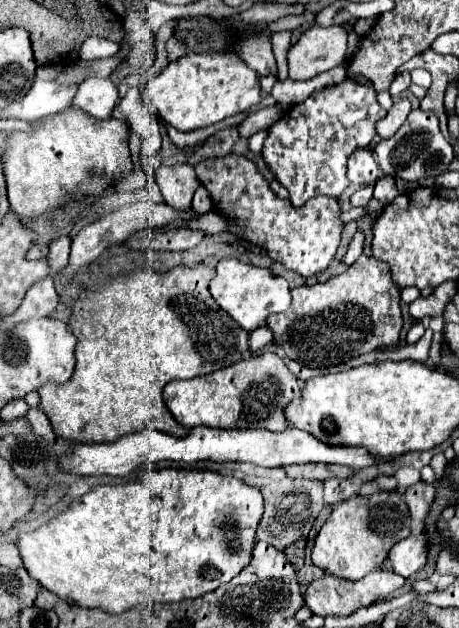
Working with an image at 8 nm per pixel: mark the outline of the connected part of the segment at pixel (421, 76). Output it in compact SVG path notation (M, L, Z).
M414 69L412 71L412 83L428 89L432 85L432 75L426 69Z

